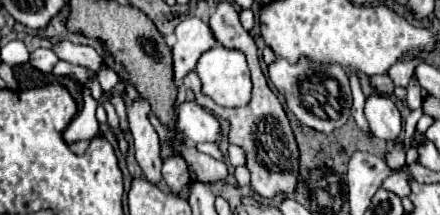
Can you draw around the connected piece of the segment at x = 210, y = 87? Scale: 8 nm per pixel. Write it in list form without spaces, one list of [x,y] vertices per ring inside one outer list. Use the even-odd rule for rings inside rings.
[[[212,48],[206,50],[196,66],[196,72],[202,80],[202,90],[206,96],[210,96],[218,106],[224,108],[236,108],[236,106],[246,106],[250,102],[250,92],[252,92],[252,80],[250,80],[250,70],[246,64],[246,56],[236,50],[236,48]]]

